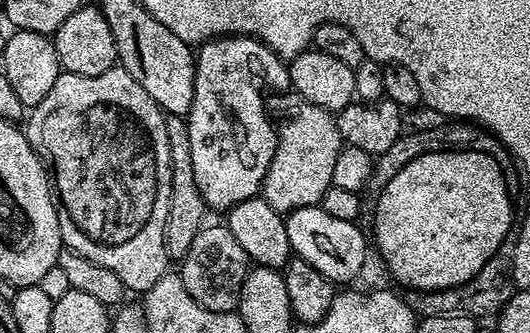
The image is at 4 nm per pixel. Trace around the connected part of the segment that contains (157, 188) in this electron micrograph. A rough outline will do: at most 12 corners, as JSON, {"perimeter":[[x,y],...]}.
{"perimeter":[[61,72],[27,114],[63,248],[137,295],[170,269],[164,110]]}

